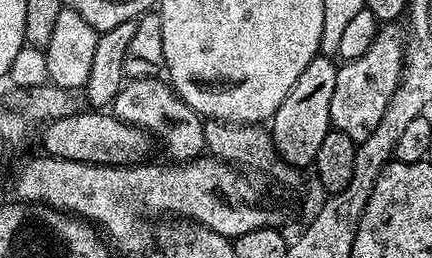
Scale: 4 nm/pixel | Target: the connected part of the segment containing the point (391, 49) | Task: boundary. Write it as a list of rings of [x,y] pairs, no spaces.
[[[386,23],[378,27],[377,37],[367,48],[367,54],[344,61],[338,67],[335,91],[331,93],[329,119],[336,131],[360,142],[367,138],[367,134],[371,134],[371,130],[375,130],[375,126],[379,126],[379,118],[383,118],[383,110],[387,110],[387,102],[391,102],[391,94],[395,94],[395,86],[399,86],[401,81],[401,61],[405,59],[406,39],[406,29],[400,23]]]

